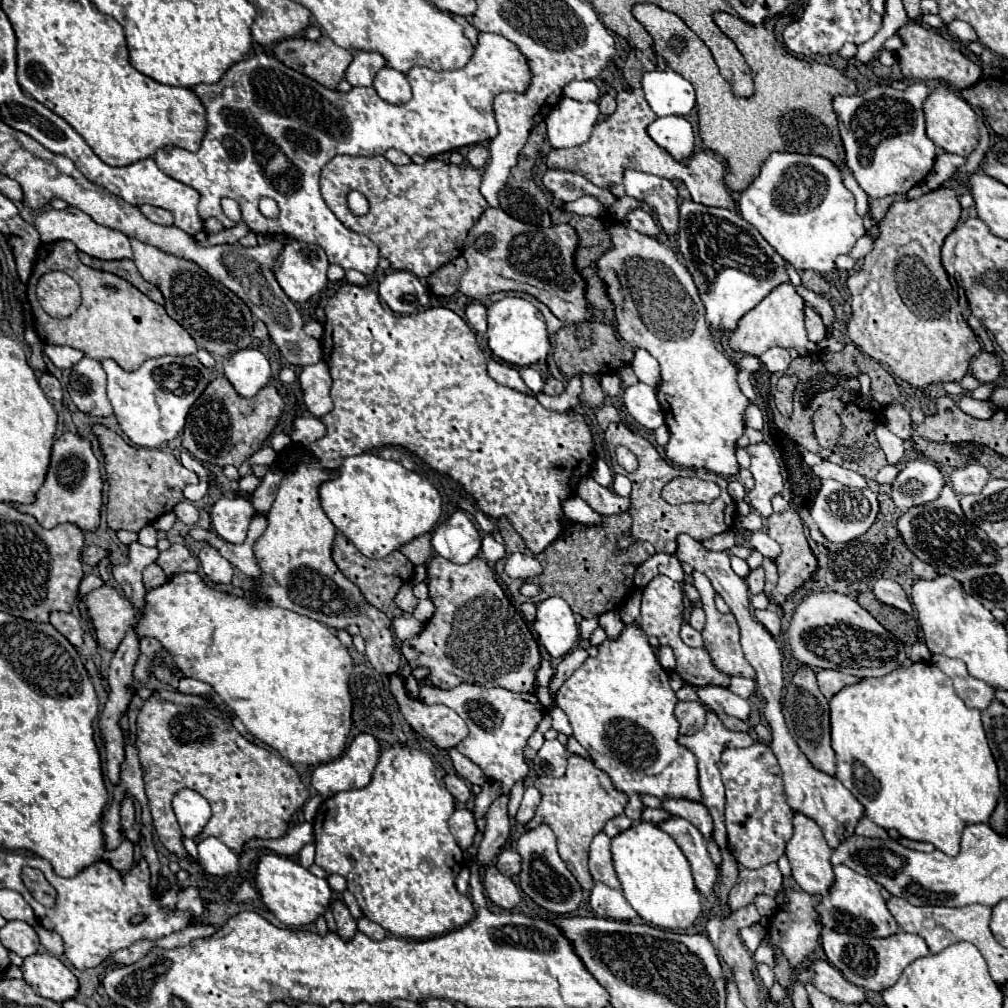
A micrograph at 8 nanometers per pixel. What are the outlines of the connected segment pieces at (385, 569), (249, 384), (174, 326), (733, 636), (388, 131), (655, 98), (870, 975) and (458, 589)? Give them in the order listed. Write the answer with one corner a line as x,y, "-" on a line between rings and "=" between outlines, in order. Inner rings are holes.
337,532
335,542
333,542
333,562
335,562
337,568
361,590
363,598
365,598
371,606
379,608
379,610
385,612
389,618
395,618
395,616
401,614
401,610
399,610
399,608
395,606
395,602
393,602
393,596
395,596
397,590
401,588
401,584
405,584
405,582
411,580
411,576
413,576
413,564
411,564
399,550
391,552
387,558
371,560
371,558
363,556
363,554
355,548
355,544
353,544
349,538
345,538
341,532
=
245,348
233,354
223,364
225,378
243,398
253,398
271,378
269,360
255,348
=
59,240
39,246
35,266
27,282
27,300
33,314
33,330
39,340
45,342
47,338
47,344
65,344
83,350
93,360
113,358
127,372
137,370
149,358
159,358
165,354
191,356
197,352
195,340
187,334
183,326
167,316
163,306
149,300
127,280
81,264
73,242
-
47,270
65,270
81,286
81,308
75,314
67,318
53,318
47,312
39,310
35,286
39,276
=
693,572
693,586
699,590
701,598
703,598
703,608
707,614
707,624
703,628
703,638
705,638
705,648
709,650
713,664
729,674
729,676
745,676
745,678
755,678
755,670
751,670
751,664
747,662
747,658
743,658
743,648
739,646
739,624
735,622
733,614
721,614
715,608
715,590
709,582
709,578
701,572
=
479,32
475,54
471,62
459,70
429,70
425,66
415,66
407,72
407,78
413,88
413,98
407,104
389,104
375,94
373,88
357,86
351,92
343,94
337,90
329,90
309,76
287,68
271,54
257,54
247,60
233,64
219,82
215,84
199,84
195,86
195,94
201,98
207,110
207,132
203,144
197,152
187,152
183,148
161,148
155,154
157,166
171,178
193,186
199,194
199,216
201,220
213,216
225,228
233,228
231,222
221,208
221,198
233,198
241,208
243,222
255,234
283,234
301,242
319,244
331,264
337,264
345,270
359,270
365,276
373,274
379,264
379,250
367,238
351,228
343,226
339,218
329,210
321,196
319,188
319,172
321,168
335,158
337,154
345,156
377,156
385,154
387,148
403,150
407,156
419,154
425,158
437,156
441,152
457,150
463,146
473,146
497,136
497,124
493,118
493,98
499,92
513,90
525,92
531,72
527,68
527,60
517,50
515,44
505,40
499,34
-
271,196
279,206
279,216
269,220
259,212
259,198
=
673,70
645,72
641,84
645,100
657,116
685,116
695,106
691,82
=
825,928
821,934
821,944
829,964
839,968
849,982
871,992
883,992
891,988
899,980
901,972
913,960
929,954
927,942
923,942
923,938
919,938
917,934
907,934
907,932
897,932
887,938
859,938
859,936
847,936
=
433,556
427,564
427,588
429,600
435,606
433,616
423,624
421,634
403,640
401,654
407,664
415,670
419,666
429,668
427,680
435,688
455,688
463,682
485,686
485,688
507,688
511,692
533,692
535,676
539,670
541,654
535,638
531,636
523,616
515,610
515,606
505,596
503,588
497,584
493,570
483,558
473,558
471,562
459,566
455,562
447,562
447,558

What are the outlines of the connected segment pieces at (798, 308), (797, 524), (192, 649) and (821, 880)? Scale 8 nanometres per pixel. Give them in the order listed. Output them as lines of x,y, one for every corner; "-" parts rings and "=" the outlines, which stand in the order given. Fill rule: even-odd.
783,282
783,286
777,286
775,290
771,290
771,294
767,294
767,298
763,298
759,302
759,306
755,306
753,310
749,310
741,320
737,330
731,334
729,344
735,350
741,350
745,354
753,354
753,356
761,356
765,350
779,346
779,348
795,348
801,356
813,354
817,352
817,344
813,344
807,338
807,330
805,330
805,318
803,318
803,298
797,294
795,286
791,282
=
793,508
769,516
767,518
767,534
775,542
779,542
781,548
783,548
783,552
775,558
775,564
777,564
777,570
779,570
779,582
777,582
775,590
771,592
773,606
781,606
799,586
803,586
815,574
817,558
815,558
813,550
809,548
809,542
807,542
807,536
805,536
805,526
803,526
799,514
=
189,572
177,574
167,584
149,590
145,594
145,608
139,622
131,602
107,584
91,590
87,598
79,598
77,606
81,616
93,620
97,640
107,650
115,650
123,640
125,630
133,624
137,624
139,638
157,638
173,656
173,664
181,670
181,674
211,684
229,710
245,724
245,728
255,738
277,750
291,764
317,766
343,754
353,726
353,702
349,694
349,674
353,670
353,660
337,636
321,622
285,608
249,606
247,598
235,598
231,594
217,592
203,584
197,574
=
795,812
793,818
793,836
787,842
787,858
791,862
791,870
793,870
793,878
795,882
809,894
817,894
823,896
827,894
831,882
833,882
833,866
829,862
831,858
831,848
827,846
821,828
817,826
815,820
811,820
809,816

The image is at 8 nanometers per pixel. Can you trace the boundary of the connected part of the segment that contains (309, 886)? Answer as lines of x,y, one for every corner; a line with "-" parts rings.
273,852
261,854
257,858
253,870
253,882
261,894
263,904
275,914
279,922
287,926
305,926
309,922
315,922
317,916
323,914
331,902
331,888
327,880
317,878
293,858
279,856

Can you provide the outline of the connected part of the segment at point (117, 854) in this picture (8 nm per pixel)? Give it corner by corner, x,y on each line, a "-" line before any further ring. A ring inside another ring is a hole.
123,834
121,836
121,846
115,848
115,850
107,850
103,854
103,858
107,862
111,862
119,872
127,872
133,864
133,844
127,842
127,836

